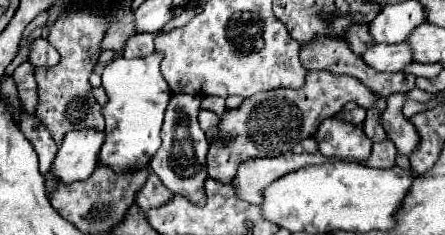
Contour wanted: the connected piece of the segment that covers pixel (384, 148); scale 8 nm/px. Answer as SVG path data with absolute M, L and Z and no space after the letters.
M387 137L379 143L373 143L371 157L365 161L365 165L375 167L375 169L391 169L391 167L395 167L395 157L397 157L397 149L395 149L393 141Z

